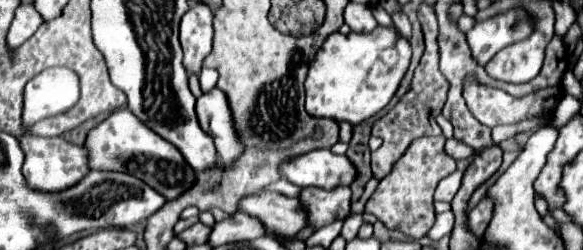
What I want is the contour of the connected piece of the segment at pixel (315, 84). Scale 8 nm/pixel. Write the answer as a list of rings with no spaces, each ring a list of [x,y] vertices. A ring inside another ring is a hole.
[[[343,24],[339,32],[326,38],[310,62],[306,76],[306,110],[312,116],[334,118],[336,122],[346,120],[354,124],[354,120],[368,120],[370,116],[378,114],[396,94],[410,66],[410,56],[410,42],[400,36],[394,26],[378,26],[368,34],[356,34],[347,24]]]

